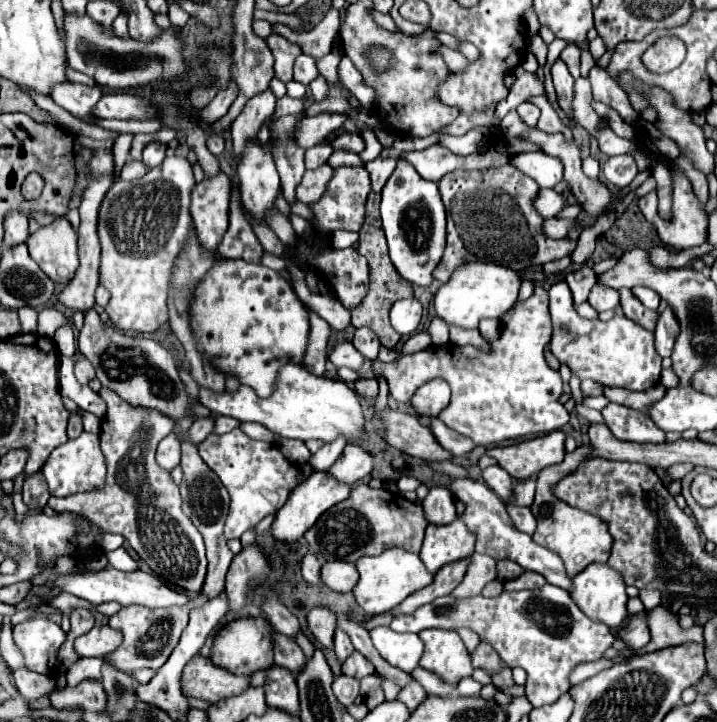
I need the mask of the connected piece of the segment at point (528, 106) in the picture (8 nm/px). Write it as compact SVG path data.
M523 102L523 104L517 106L517 112L519 112L519 116L523 118L523 122L527 122L527 124L531 124L531 126L537 126L537 122L539 122L539 108L537 108L535 104Z

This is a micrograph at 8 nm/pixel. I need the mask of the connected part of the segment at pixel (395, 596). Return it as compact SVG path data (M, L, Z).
M399 546L387 548L379 556L363 556L361 560L357 560L357 570L359 570L361 578L359 578L357 586L353 588L353 594L355 594L357 604L371 616L393 610L409 594L413 594L433 582L433 574L425 568L419 554L407 552L405 548L399 548Z

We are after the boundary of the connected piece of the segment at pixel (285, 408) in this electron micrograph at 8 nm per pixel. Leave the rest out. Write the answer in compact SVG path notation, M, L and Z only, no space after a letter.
M285 364L279 368L275 390L267 398L259 398L255 390L245 384L241 384L235 392L213 392L205 386L199 386L197 398L203 406L211 408L213 414L231 416L241 422L259 422L281 438L299 438L303 442L319 438L325 442L333 442L339 434L355 440L365 432L361 400L349 384L345 384L343 380L315 376L303 366L295 364Z

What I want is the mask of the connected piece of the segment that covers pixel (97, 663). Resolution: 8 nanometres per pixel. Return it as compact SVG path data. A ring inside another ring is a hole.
M79 658L66 673L67 685L74 687L86 678L101 677L103 661L100 658Z

